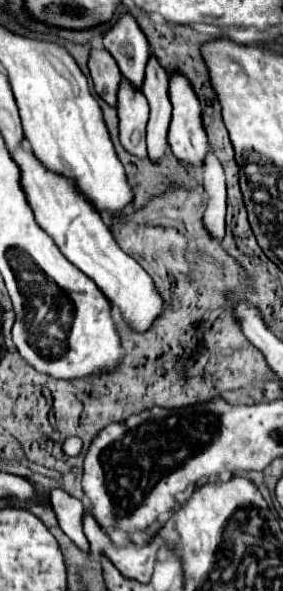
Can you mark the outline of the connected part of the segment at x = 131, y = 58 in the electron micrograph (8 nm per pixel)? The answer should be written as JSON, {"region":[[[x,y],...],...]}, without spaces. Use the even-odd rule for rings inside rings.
{"region":[[[120,17],[120,21],[104,35],[104,49],[116,59],[122,77],[134,89],[142,89],[144,69],[148,63],[148,39],[134,17]]]}

